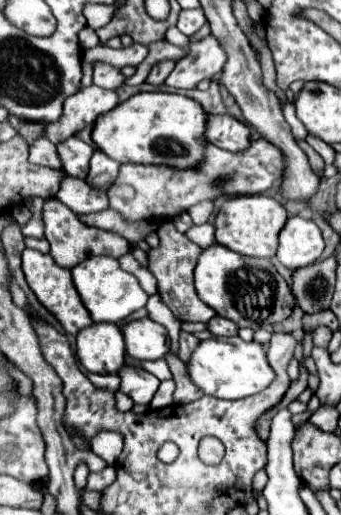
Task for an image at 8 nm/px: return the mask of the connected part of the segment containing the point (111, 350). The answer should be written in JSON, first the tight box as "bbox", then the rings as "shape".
{"bbox":[76,322,124,374],"shape":[[[100,322],[78,332],[76,354],[88,372],[116,374],[124,366],[124,338],[118,324]]]}

